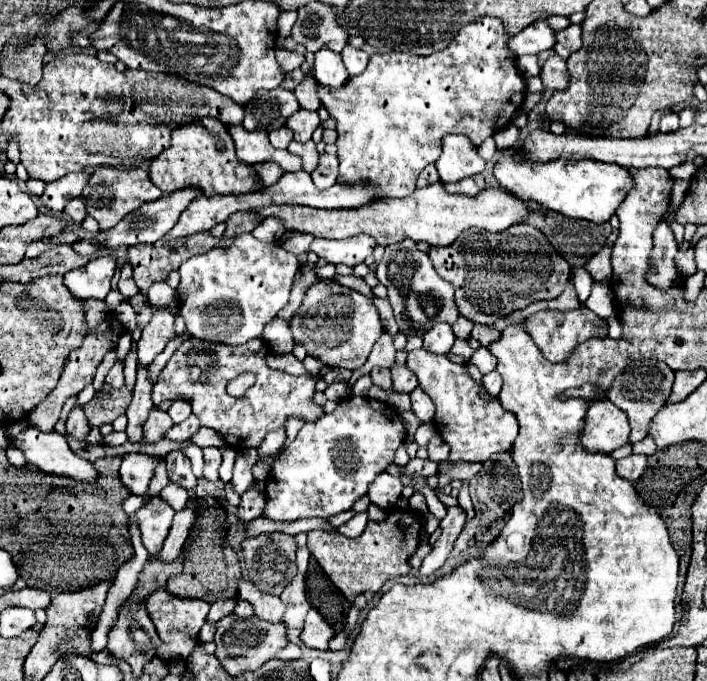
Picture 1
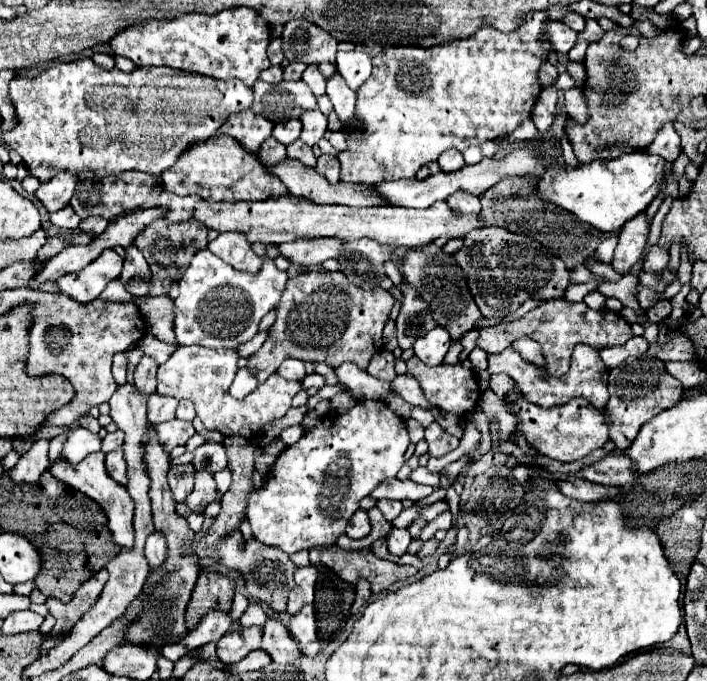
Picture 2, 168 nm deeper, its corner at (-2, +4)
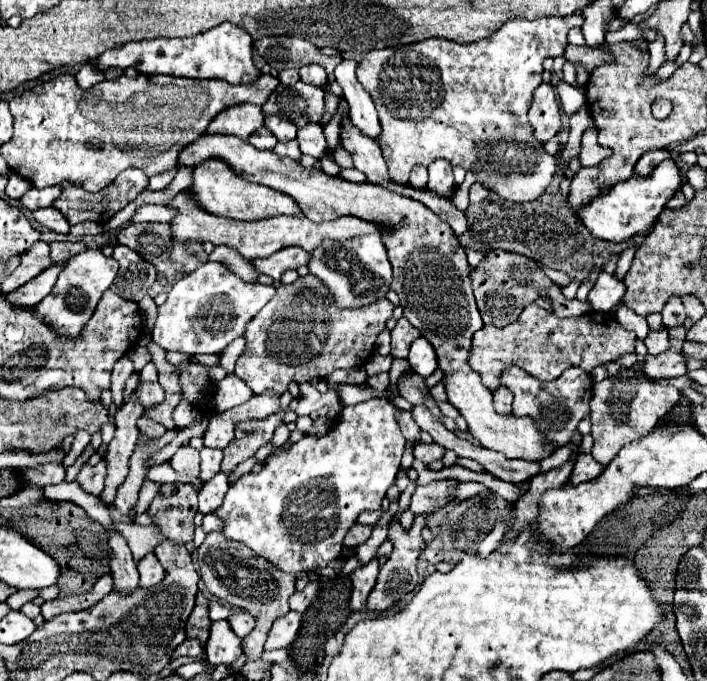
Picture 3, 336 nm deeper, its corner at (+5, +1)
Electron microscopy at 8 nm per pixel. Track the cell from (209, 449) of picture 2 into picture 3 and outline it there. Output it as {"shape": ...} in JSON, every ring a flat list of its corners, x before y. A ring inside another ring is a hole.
{"shape":[[202,448,200,450,200,478,204,482,208,482,212,476,216,476,220,472,220,462,222,462,222,452,216,448]]}

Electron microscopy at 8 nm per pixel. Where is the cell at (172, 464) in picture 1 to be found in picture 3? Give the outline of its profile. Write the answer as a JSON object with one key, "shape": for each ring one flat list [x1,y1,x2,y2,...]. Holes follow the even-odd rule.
{"shape":[[164,484,154,496,148,514,172,544,186,544,194,538,194,514,198,512,196,490,190,484]]}

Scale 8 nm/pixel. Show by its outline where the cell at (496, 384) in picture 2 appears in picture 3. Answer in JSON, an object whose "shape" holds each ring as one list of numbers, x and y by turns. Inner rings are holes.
{"shape":[[500,386,500,390,496,390,494,410,498,414,510,414,512,412,512,392,506,386]]}

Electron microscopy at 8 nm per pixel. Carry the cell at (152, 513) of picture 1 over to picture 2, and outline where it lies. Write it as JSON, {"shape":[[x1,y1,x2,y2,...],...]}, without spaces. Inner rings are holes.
{"shape":[[153,531,147,537,145,557,147,557,151,569,157,569,159,565,165,563,165,559,167,559,167,541,165,541,165,535,161,531]]}

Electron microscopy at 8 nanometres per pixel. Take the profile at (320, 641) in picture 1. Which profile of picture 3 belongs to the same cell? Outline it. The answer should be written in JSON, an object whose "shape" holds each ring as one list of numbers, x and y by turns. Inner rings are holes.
{"shape":[[292,610,286,616,276,618,270,632,268,632,268,640,264,644,264,650,290,648,290,644,294,642,296,634,298,634,298,628,300,628,300,614,296,614]]}

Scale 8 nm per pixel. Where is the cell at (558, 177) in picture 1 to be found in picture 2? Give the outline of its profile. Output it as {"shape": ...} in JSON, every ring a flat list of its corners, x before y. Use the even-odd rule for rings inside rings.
{"shape":[[625,153,619,159,595,159,591,163,583,163,577,167,567,167,567,165,555,165,547,169,547,175,543,175,537,185,535,185,535,195,541,201,553,203,565,211,571,211,577,215,581,221,597,227,599,231,617,231,623,227,625,221,629,221,633,215,641,213,647,209,647,205,653,201,653,197,659,191,661,177,663,177,663,165,665,159,659,155,649,155,649,153]]}

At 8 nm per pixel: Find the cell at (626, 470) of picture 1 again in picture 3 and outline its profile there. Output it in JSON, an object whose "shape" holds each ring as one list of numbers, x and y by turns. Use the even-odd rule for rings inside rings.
{"shape":[[580,454,576,460,576,466,574,466,574,472,572,472,572,480,576,480,576,482,594,480,596,476,600,476,600,472,602,472,602,466,600,466,600,462,596,462,592,458,592,454]]}

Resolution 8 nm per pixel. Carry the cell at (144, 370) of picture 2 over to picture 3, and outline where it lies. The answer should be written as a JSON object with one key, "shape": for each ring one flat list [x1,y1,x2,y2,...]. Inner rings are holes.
{"shape":[[132,394,130,402,124,404,120,410,116,410,114,414,116,436,108,446,108,452,104,454,108,474,106,474,104,490,100,494,100,500,108,506,114,506,116,490,128,476,128,462,136,446,136,434,140,434,136,430,136,420,140,418,142,412,144,408,136,402,136,394]]}

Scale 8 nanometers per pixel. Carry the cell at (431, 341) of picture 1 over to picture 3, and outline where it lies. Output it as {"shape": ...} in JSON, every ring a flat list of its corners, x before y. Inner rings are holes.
{"shape":[[418,338,412,346,410,346,410,354,408,354,408,362,412,366,412,370,416,374,420,374,422,378,428,378,436,368,436,354,430,346,430,342,426,338]]}

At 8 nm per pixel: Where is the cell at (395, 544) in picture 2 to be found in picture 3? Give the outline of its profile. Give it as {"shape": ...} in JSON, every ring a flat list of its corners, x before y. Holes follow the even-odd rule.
{"shape":[[372,560,368,566,362,566,358,570,352,572,350,580,354,584,352,590,352,598,350,598,350,608,352,610,362,610,366,606,366,598,372,592,374,584,376,584,376,576,378,576,378,560]]}

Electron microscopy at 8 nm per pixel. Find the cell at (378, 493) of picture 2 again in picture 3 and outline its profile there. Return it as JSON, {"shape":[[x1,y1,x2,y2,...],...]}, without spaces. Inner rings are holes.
{"shape":[[438,480,438,482,430,482,426,486,416,486,416,492,410,502,410,512,416,516,418,514,426,514,426,516,436,514,450,500,456,498,456,494,454,494,456,486,458,486,456,480]]}

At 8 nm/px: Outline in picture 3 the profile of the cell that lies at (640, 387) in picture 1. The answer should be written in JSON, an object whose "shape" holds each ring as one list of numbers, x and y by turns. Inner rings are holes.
{"shape":[[632,368,622,370,616,378,606,378,598,382,594,386,594,396,590,400,590,408,592,408,590,420,592,420,592,436,594,436,592,456,602,466,608,466,622,446,650,434,656,428,656,424,674,408,678,398,680,398,678,388,654,384,646,374,638,374]]}

